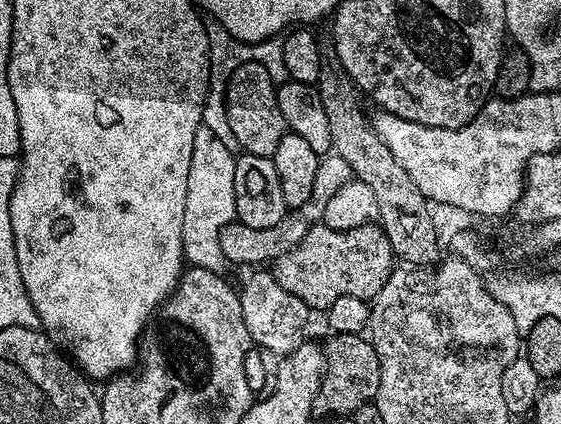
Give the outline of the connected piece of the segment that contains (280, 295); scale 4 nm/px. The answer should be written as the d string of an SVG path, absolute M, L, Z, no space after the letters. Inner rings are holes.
M259 268L247 278L247 283L239 290L241 300L241 316L245 316L245 328L249 328L249 336L256 347L264 346L272 350L272 355L292 354L304 341L303 329L307 326L309 307L293 292L285 292L281 284L277 284L274 273Z

